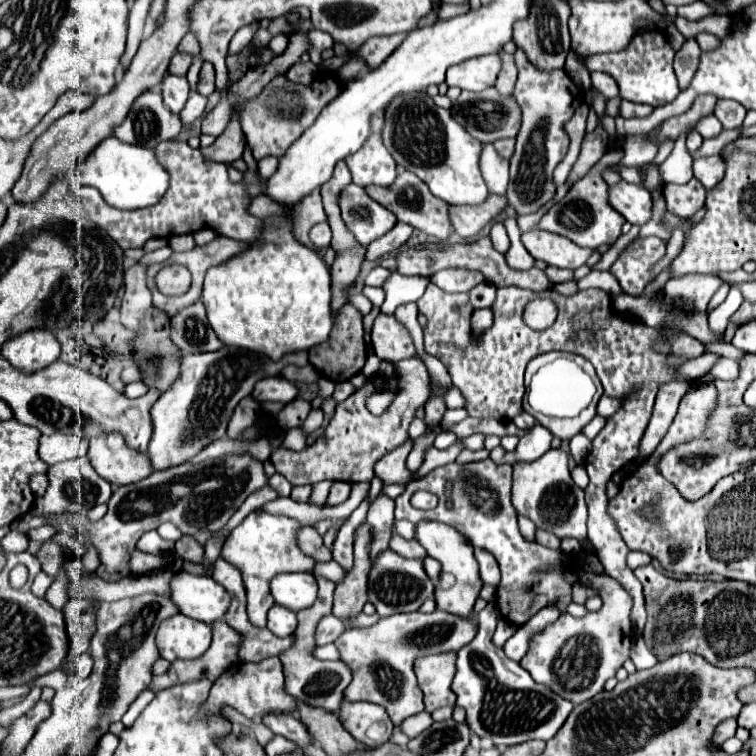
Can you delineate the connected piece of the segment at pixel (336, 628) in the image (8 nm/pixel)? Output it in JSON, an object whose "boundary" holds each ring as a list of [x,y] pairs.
{"boundary":[[[330,614],[330,616],[322,618],[320,624],[318,624],[318,630],[316,630],[316,644],[318,644],[318,646],[324,646],[324,644],[328,644],[328,642],[334,642],[344,630],[346,630],[344,622]]]}

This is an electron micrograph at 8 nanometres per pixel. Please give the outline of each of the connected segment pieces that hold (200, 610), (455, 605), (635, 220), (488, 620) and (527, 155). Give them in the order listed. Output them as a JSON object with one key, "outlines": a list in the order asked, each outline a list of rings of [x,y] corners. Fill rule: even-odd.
{"outlines":[[[[184,570],[176,572],[170,580],[170,600],[174,600],[182,614],[206,624],[222,620],[230,606],[228,592],[212,576]]],[[[420,522],[416,528],[416,540],[426,548],[428,556],[436,558],[442,564],[440,578],[436,584],[436,606],[440,610],[464,616],[464,580],[468,580],[468,572],[478,572],[478,562],[474,558],[474,548],[468,540],[456,532],[452,526],[440,522]]],[[[620,180],[608,188],[610,206],[620,212],[630,224],[646,224],[652,216],[652,198],[642,184],[630,184]]],[[[488,602],[488,606],[476,614],[478,618],[478,634],[476,638],[458,650],[456,676],[452,682],[452,690],[458,696],[458,706],[466,710],[466,722],[472,732],[480,738],[488,736],[498,748],[522,744],[528,740],[550,740],[556,736],[560,726],[566,722],[574,704],[562,700],[556,692],[532,680],[532,676],[514,660],[508,660],[504,650],[494,646],[492,634],[496,630],[498,620],[502,618],[496,602]]],[[[520,48],[516,50],[514,58],[518,66],[518,82],[514,88],[514,96],[522,108],[522,128],[516,136],[516,152],[510,160],[510,184],[506,190],[506,198],[508,206],[518,216],[522,216],[538,212],[546,202],[554,198],[556,184],[552,174],[558,162],[566,156],[570,142],[564,124],[572,118],[584,96],[564,70],[538,70],[534,64],[528,62]]]]}

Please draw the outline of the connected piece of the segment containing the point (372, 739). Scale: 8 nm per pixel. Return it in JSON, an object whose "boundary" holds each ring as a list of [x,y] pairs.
{"boundary":[[[342,702],[338,710],[342,726],[362,744],[376,748],[390,740],[392,722],[386,710],[372,702]]]}

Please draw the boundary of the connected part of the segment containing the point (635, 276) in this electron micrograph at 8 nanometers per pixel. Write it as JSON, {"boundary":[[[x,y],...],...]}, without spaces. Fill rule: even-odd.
{"boundary":[[[636,238],[612,264],[612,274],[618,278],[622,290],[630,296],[642,294],[654,282],[652,268],[664,258],[664,242],[660,238]]]}

